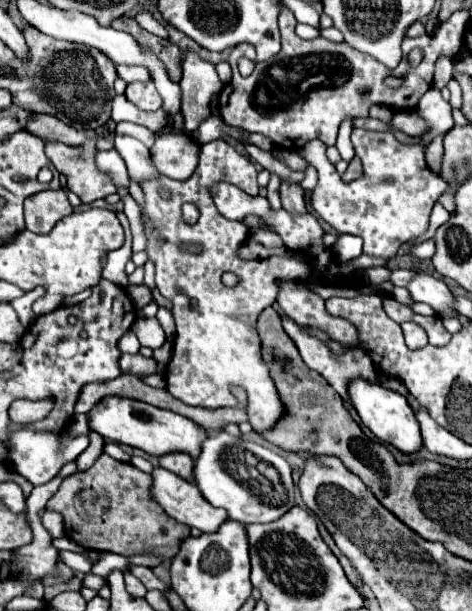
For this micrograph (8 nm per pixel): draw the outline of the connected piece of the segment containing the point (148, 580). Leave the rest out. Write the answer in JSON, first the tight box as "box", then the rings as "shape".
{"box":[130,566,171,592],"shape":[[[132,566],[130,571],[144,584],[147,590],[157,589],[163,592],[171,588],[169,584],[165,584],[160,579],[158,579],[153,574],[151,568],[144,566]]]}

